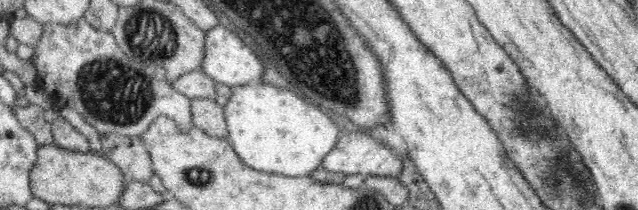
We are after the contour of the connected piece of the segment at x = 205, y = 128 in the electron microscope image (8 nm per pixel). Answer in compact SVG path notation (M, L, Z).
M195 98L192 100L193 123L201 132L223 139L227 137L227 128L223 108L215 100Z

